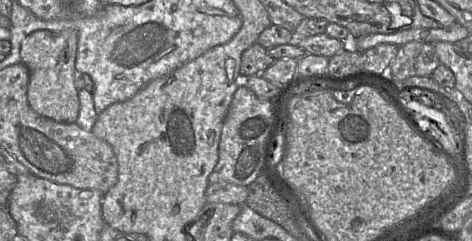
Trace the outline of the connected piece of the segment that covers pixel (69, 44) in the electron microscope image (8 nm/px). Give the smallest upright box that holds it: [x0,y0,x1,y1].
[21,30,79,123]

